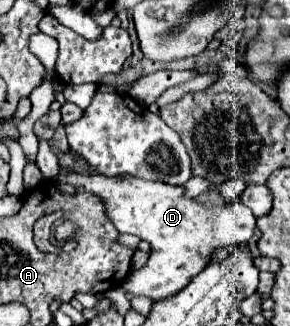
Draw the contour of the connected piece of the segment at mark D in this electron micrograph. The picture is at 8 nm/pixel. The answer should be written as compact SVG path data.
M71 173L71 175L59 175L57 185L65 193L77 193L77 191L87 191L93 195L99 195L107 207L107 215L113 221L113 225L121 233L131 233L131 235L143 235L149 245L159 245L159 251L151 251L151 257L141 269L133 269L127 279L121 283L121 289L127 295L133 297L149 297L151 301L163 301L173 295L177 295L181 289L187 287L187 283L201 273L207 263L209 255L217 247L225 245L239 245L247 243L255 235L255 217L253 213L243 205L243 203L227 203L227 207L203 207L195 203L195 199L185 199L183 189L159 181L145 181L137 177L125 177L125 179L113 179L113 177L103 177L103 175L87 175L87 173Z

